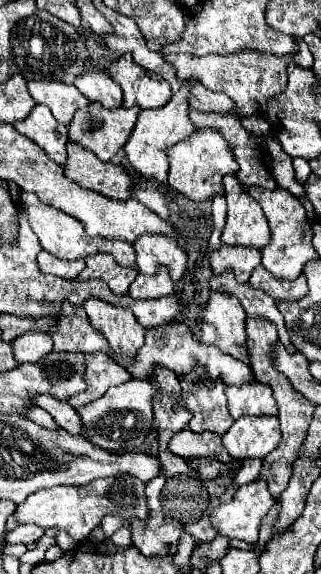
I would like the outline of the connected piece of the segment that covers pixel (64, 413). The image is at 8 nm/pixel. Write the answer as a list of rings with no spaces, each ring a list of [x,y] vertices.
[[[37,394],[31,398],[35,406],[47,410],[53,420],[57,422],[59,428],[71,432],[71,434],[79,434],[79,436],[85,436],[85,430],[83,430],[83,424],[79,422],[79,414],[75,412],[75,408],[71,408],[65,400],[59,402],[59,398],[51,396],[51,394]]]

